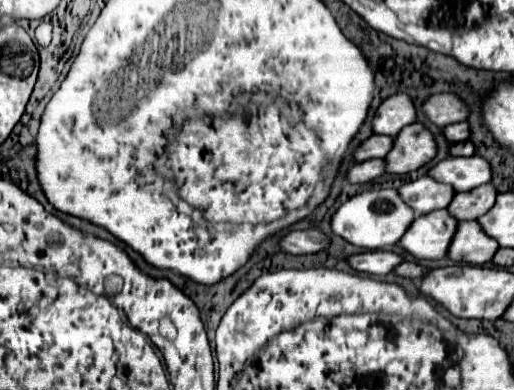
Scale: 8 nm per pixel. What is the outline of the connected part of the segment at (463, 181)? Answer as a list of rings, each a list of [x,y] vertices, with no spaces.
[[[477,155],[473,157],[447,157],[427,171],[439,183],[451,185],[457,193],[471,191],[483,183],[489,183],[491,169],[489,163]]]

